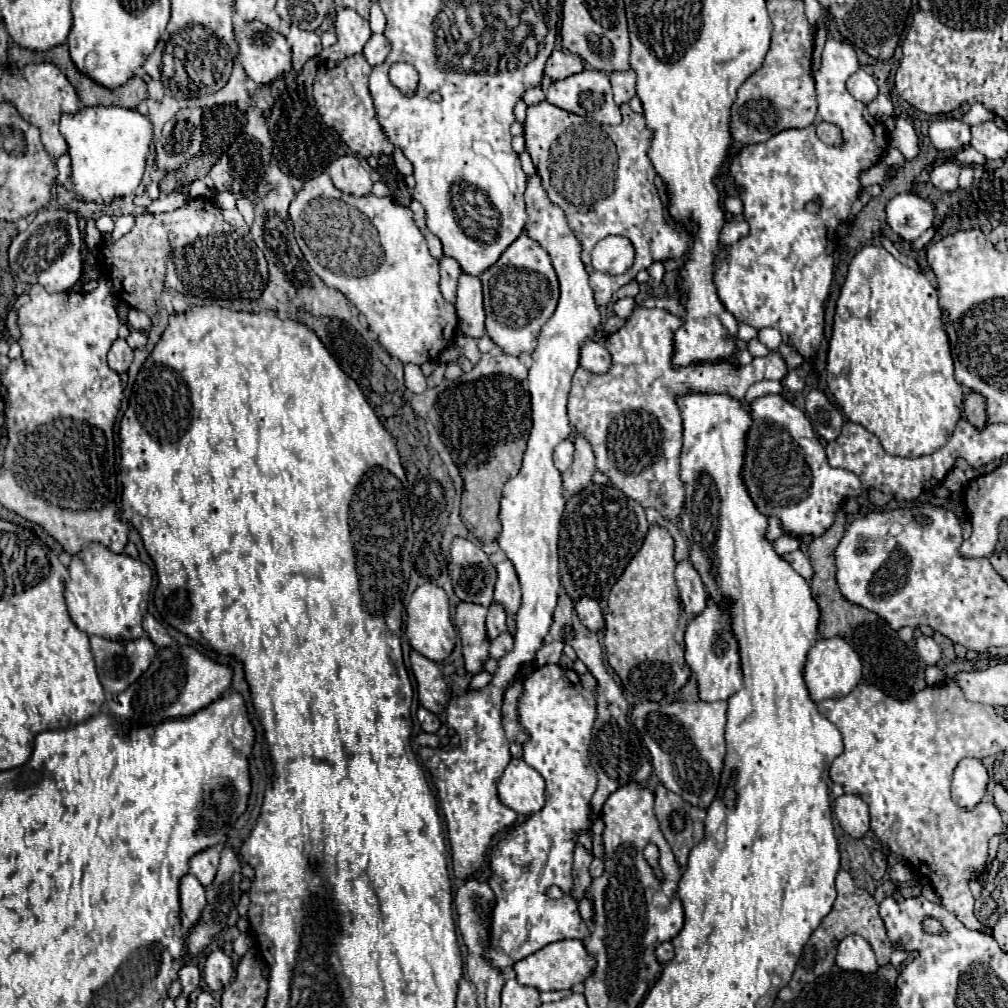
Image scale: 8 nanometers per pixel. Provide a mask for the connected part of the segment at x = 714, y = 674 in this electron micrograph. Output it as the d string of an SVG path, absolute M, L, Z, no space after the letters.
M706 599L706 609L688 623L688 629L684 633L686 663L698 677L698 689L702 701L718 701L718 699L726 701L742 687L740 653L730 625L732 621L726 607L718 605L714 599Z

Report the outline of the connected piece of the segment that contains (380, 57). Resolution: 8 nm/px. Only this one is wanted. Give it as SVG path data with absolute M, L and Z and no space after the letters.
M372 35L368 39L368 43L364 45L364 57L370 65L380 65L384 63L384 59L388 57L388 51L390 51L390 43L384 35Z

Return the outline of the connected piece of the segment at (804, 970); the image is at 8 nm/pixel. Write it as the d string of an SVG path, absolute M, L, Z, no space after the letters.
M838 871L838 875L836 875L836 893L838 893L838 897L834 901L832 911L822 919L822 923L818 925L818 929L808 939L808 943L806 943L806 947L802 951L802 957L800 957L800 961L796 965L796 971L794 971L790 983L778 993L778 997L782 1001L794 1001L800 995L800 991L802 991L802 987L806 983L810 983L810 981L818 979L820 975L828 973L830 967L835 964L838 943L846 935L850 935L850 933L858 933L858 935L862 935L870 943L872 951L876 953L878 965L886 965L890 961L890 955L892 955L894 949L892 949L892 943L890 943L890 939L886 935L886 927L884 927L884 921L882 921L882 917L878 913L878 905L876 905L874 897L866 889L858 889L854 885L852 877L846 871Z

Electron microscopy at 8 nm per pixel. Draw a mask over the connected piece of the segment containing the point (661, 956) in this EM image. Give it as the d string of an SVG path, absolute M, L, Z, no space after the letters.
M670 941L660 943L660 945L656 947L656 959L658 959L660 963L668 963L672 957L674 957L674 947L672 947Z

